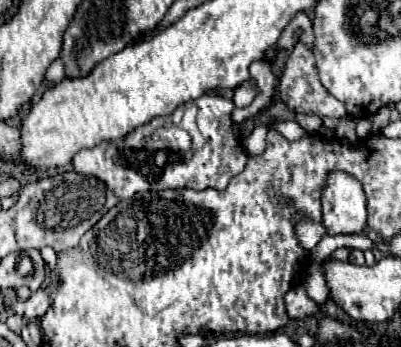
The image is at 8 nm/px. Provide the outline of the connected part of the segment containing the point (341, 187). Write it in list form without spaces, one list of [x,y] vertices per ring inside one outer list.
[[[331,172],[323,190],[323,226],[327,234],[361,234],[367,224],[365,192],[361,184],[345,174]]]

